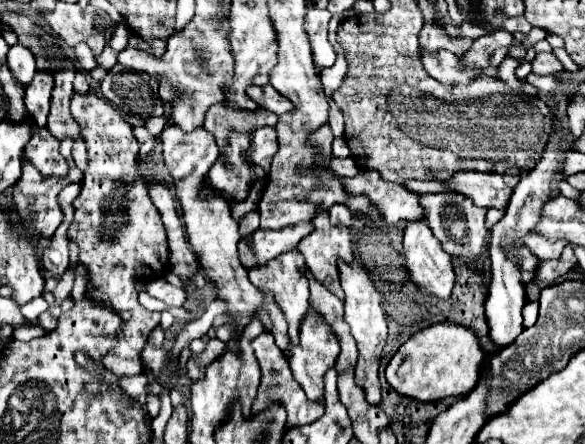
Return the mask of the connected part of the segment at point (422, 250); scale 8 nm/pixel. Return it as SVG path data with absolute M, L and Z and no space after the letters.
M424 220L418 222L408 222L404 230L404 262L406 270L410 274L410 282L422 290L428 296L434 298L450 298L452 288L456 284L456 274L452 268L452 258L446 254L440 246L440 242L434 238L432 230L426 226Z

